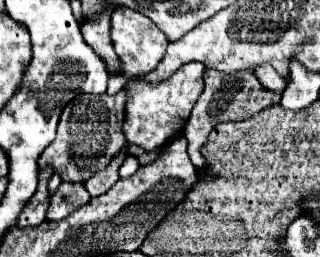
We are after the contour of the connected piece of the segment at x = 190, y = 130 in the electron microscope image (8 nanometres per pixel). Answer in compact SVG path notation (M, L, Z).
M206 68L204 70L204 82L206 82L206 88L204 88L202 96L198 98L198 102L196 102L192 114L190 114L190 120L186 124L186 130L184 130L184 138L188 140L188 156L190 156L190 160L194 162L194 166L198 170L202 166L206 166L206 160L202 158L200 148L204 146L212 126L216 126L218 122L250 118L250 114L256 114L258 110L262 110L266 106L280 104L280 94L266 90L258 82L254 70L238 70L234 74L226 74L226 72L218 72L218 70Z

